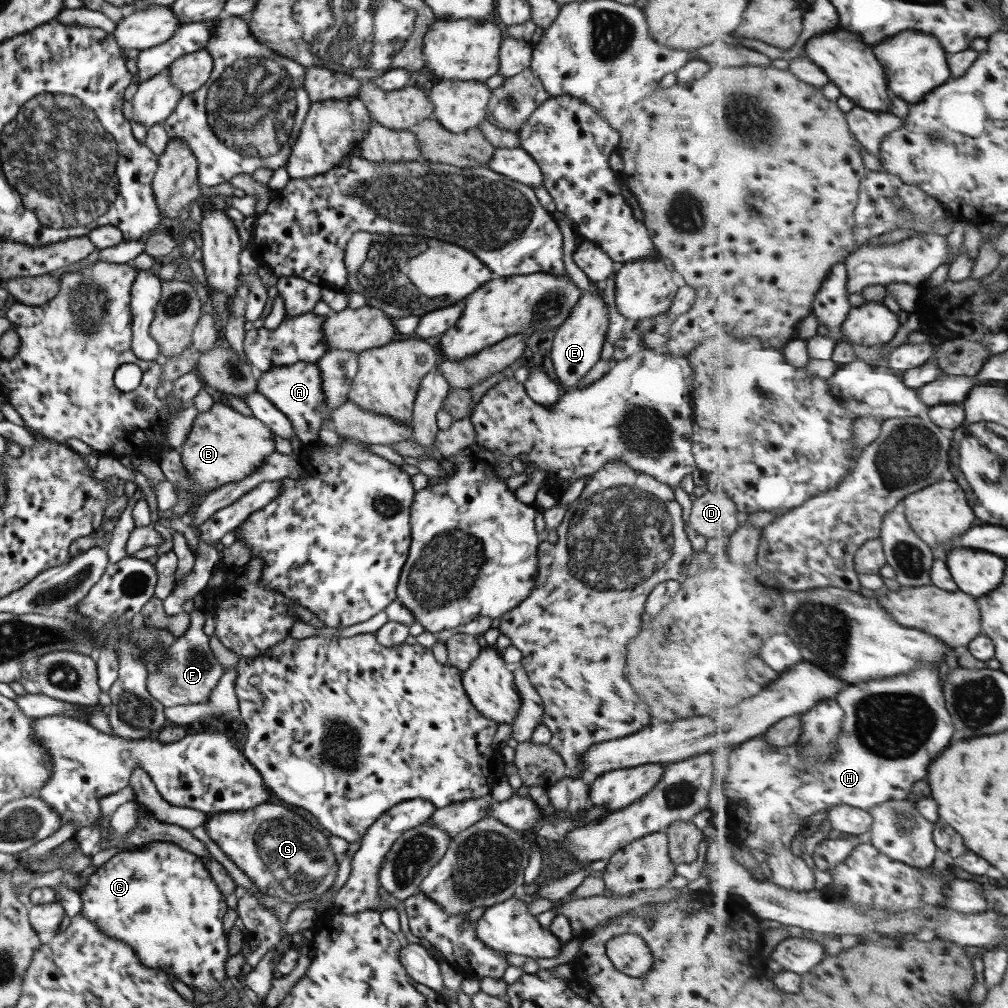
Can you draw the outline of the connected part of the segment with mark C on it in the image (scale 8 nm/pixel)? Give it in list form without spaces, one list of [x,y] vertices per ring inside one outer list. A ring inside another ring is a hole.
[[[153,841],[138,845],[134,850],[119,852],[86,878],[78,897],[81,898],[81,906],[76,911],[99,932],[129,946],[138,964],[163,970],[169,981],[179,980],[205,994],[218,990],[224,983],[225,963],[230,957],[221,917],[227,904],[201,858],[190,851],[173,842]]]

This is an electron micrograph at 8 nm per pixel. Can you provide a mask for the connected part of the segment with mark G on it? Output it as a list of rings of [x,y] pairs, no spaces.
[[[265,801],[249,810],[207,814],[202,826],[209,839],[244,875],[249,877],[257,890],[266,893],[277,902],[294,903],[319,898],[321,893],[334,884],[338,862],[329,851],[328,838],[310,826],[301,816],[282,805]]]

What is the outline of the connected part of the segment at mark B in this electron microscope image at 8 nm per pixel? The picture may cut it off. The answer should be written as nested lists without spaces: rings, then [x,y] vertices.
[[[214,403],[205,413],[196,414],[191,424],[191,430],[181,444],[180,461],[192,479],[191,489],[182,489],[179,484],[172,484],[176,492],[177,502],[169,508],[167,514],[179,516],[187,512],[191,503],[198,502],[198,496],[215,490],[222,484],[239,482],[250,476],[267,458],[275,451],[273,433],[263,422],[253,415],[243,416],[238,414],[227,404]]]

